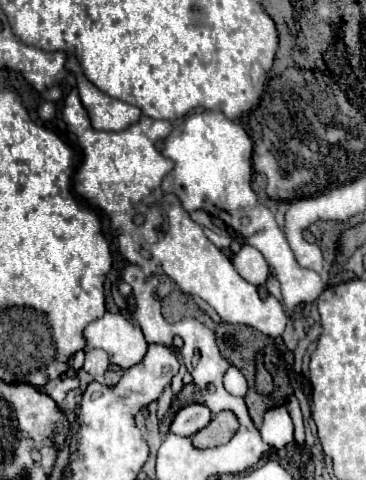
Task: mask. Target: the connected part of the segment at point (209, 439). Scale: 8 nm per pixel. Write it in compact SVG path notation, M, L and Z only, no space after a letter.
M224 410L220 414L216 414L210 424L206 428L202 428L200 432L196 432L192 436L192 442L198 448L212 448L212 446L220 446L226 444L238 430L238 418L234 412Z

